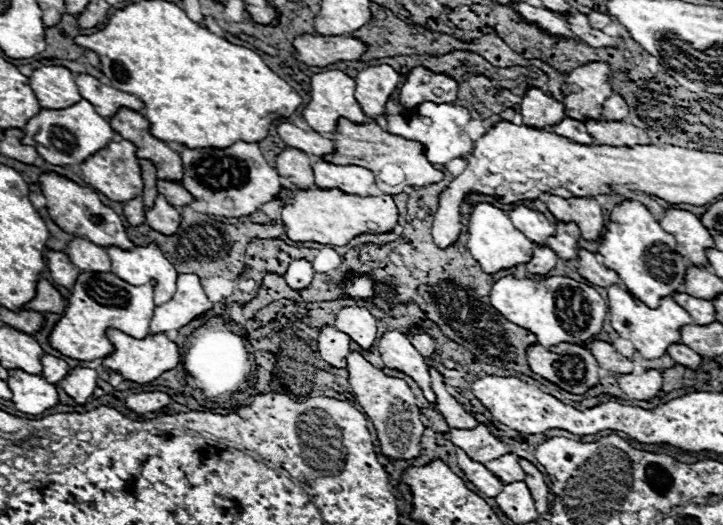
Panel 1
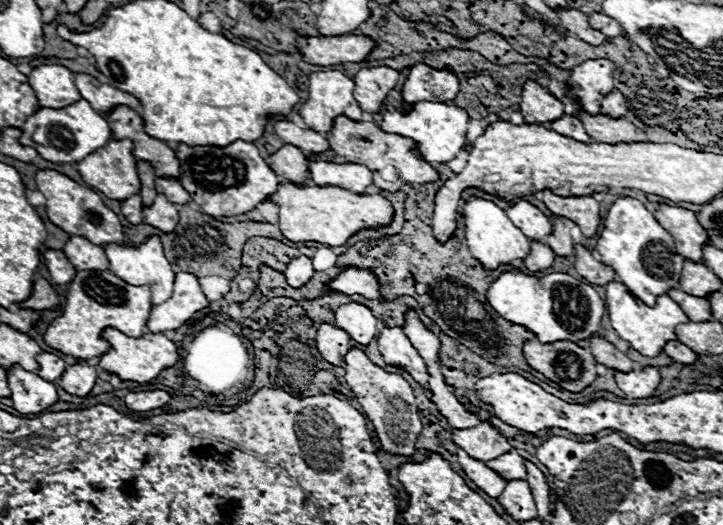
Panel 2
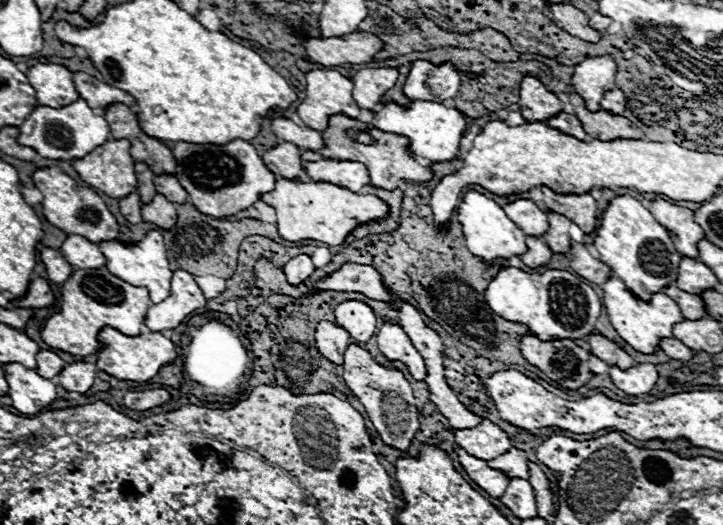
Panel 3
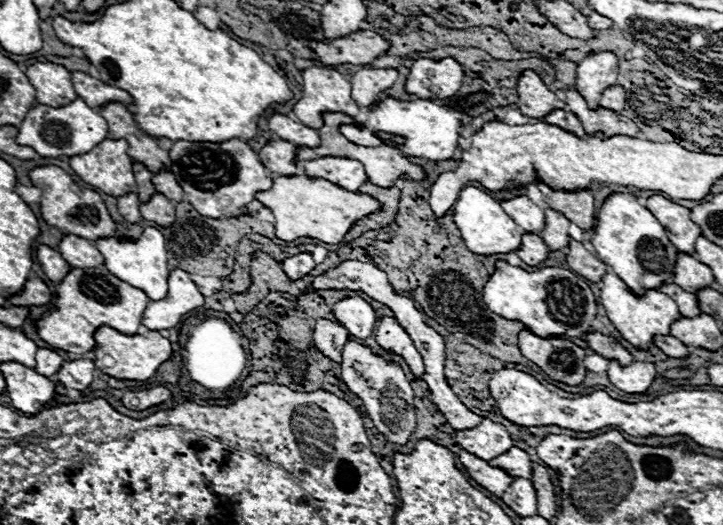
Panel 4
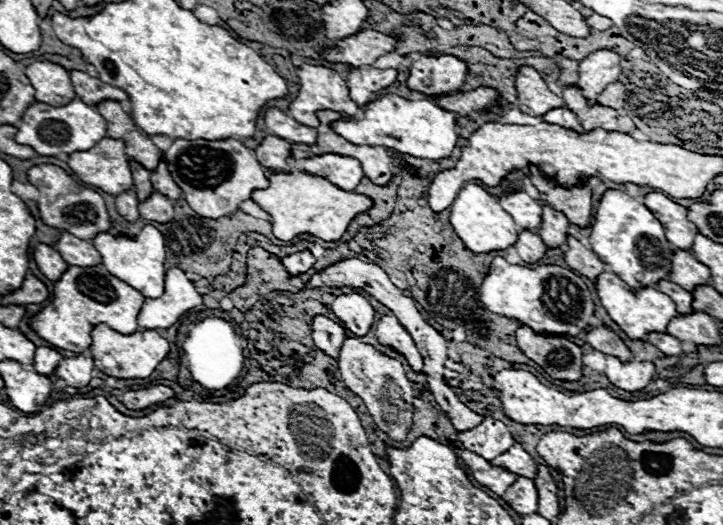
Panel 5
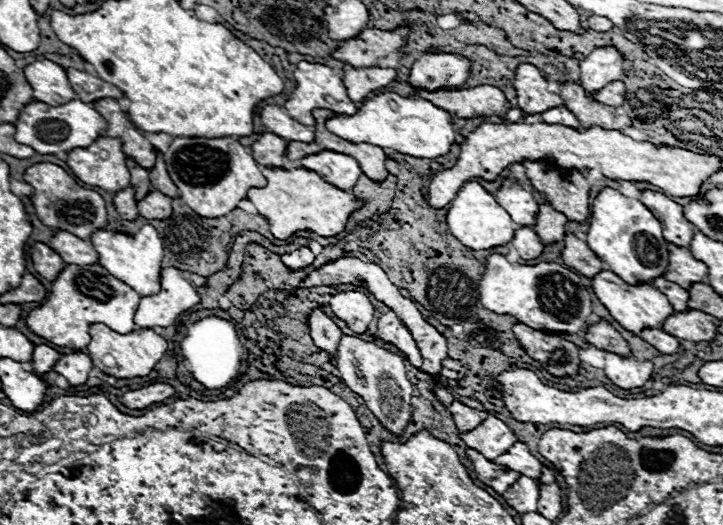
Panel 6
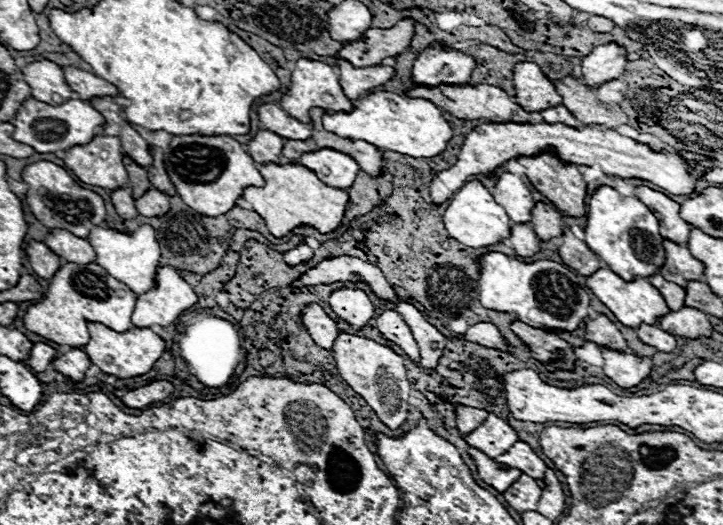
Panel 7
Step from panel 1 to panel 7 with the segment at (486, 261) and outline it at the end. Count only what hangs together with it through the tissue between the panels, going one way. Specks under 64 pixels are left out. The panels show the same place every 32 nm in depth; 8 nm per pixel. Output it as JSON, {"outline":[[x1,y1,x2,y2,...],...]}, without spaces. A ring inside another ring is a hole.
{"outline":[[470,180,458,190,458,194,450,200,446,212,442,214,442,222,452,238,470,248,484,248,496,244,500,238,508,238,512,228,512,220,506,216,504,208,496,204,488,188,478,180]]}

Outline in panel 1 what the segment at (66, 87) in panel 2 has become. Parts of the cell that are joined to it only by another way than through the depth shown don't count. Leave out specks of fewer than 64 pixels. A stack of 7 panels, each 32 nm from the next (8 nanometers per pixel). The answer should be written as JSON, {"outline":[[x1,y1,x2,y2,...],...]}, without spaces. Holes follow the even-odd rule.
{"outline":[[64,66,36,68,30,76,30,88,34,90,42,108,60,110,82,100,74,82,74,72]]}

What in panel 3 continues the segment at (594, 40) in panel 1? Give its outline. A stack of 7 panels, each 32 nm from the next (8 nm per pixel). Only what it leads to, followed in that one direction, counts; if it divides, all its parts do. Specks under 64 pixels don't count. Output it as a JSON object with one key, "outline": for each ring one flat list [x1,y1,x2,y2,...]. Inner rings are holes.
{"outline":[[546,4,548,12,552,14,554,22,568,32,570,36,578,36,580,40,600,40,600,34,588,26,588,16,584,16,578,8,570,4]]}

